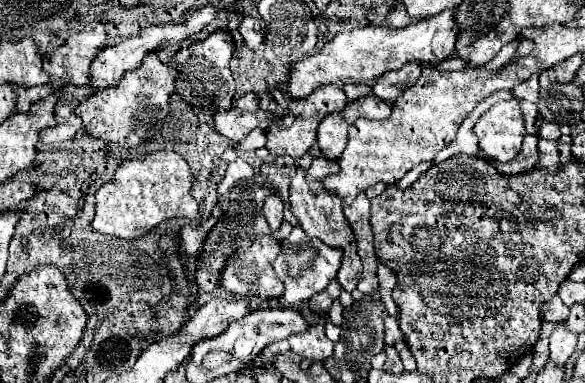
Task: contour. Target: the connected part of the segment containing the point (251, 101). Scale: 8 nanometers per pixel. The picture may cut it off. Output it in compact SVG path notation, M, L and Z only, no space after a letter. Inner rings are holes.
M246 93L238 99L236 106L240 109L254 112L259 109L258 98L254 93Z

